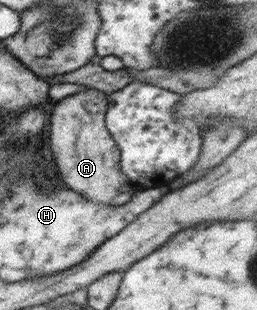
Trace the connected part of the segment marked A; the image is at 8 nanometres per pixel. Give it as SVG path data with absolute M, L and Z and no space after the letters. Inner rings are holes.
M96 89L82 90L51 105L48 146L60 171L59 181L65 187L97 203L111 205L121 193L119 188L129 182L119 166L119 146L105 125L107 106L106 94Z

